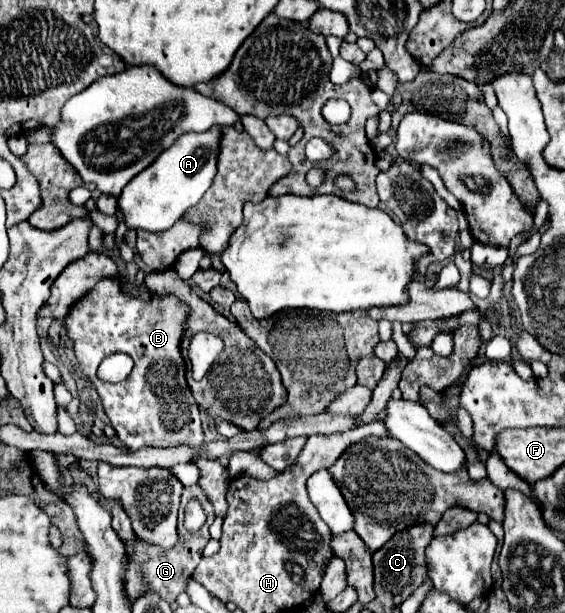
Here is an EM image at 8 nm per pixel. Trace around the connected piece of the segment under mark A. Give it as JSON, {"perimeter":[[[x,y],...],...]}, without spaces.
{"perimeter":[[[220,126],[202,134],[184,134],[168,150],[164,150],[148,170],[142,170],[120,194],[118,208],[124,214],[128,230],[162,232],[168,230],[182,214],[194,206],[210,188],[216,174],[216,158],[220,148]]]}

